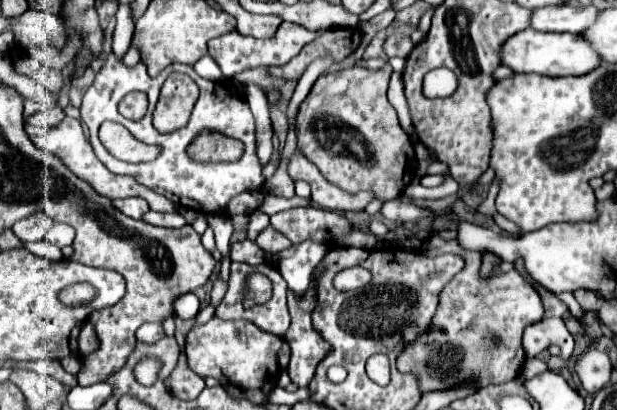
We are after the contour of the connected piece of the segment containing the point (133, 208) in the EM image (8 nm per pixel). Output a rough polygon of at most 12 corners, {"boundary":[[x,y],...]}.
{"boundary":[[141,197],[115,199],[121,213],[143,219],[149,205]]}

